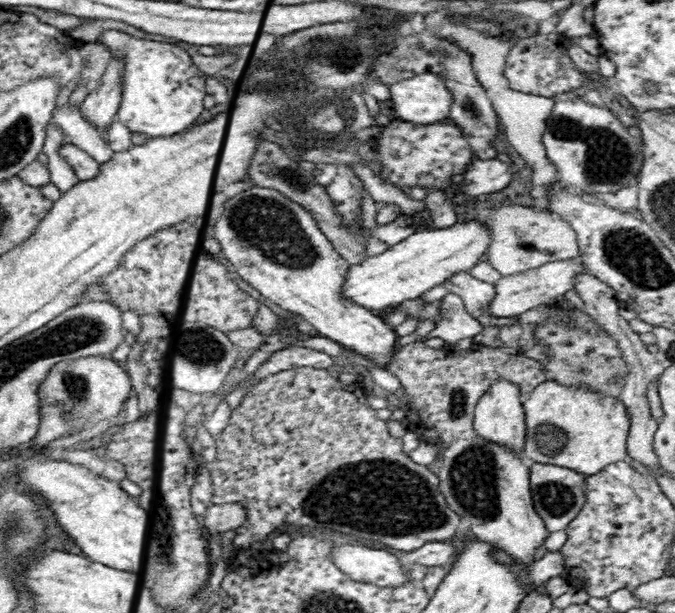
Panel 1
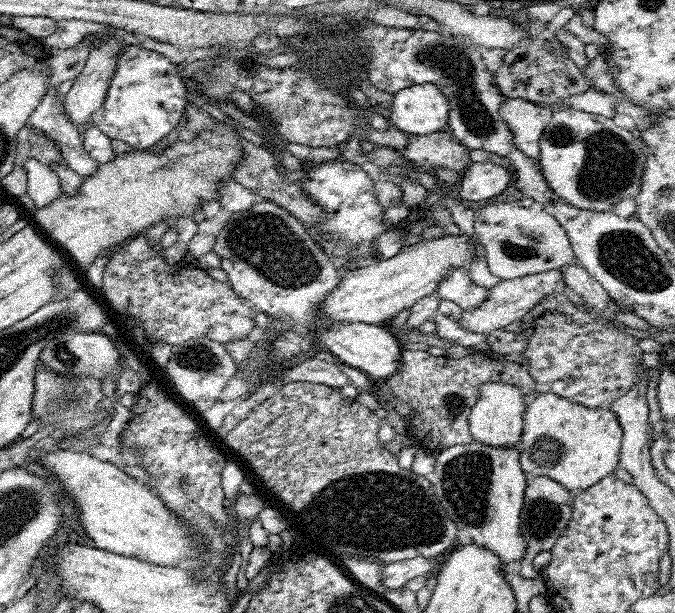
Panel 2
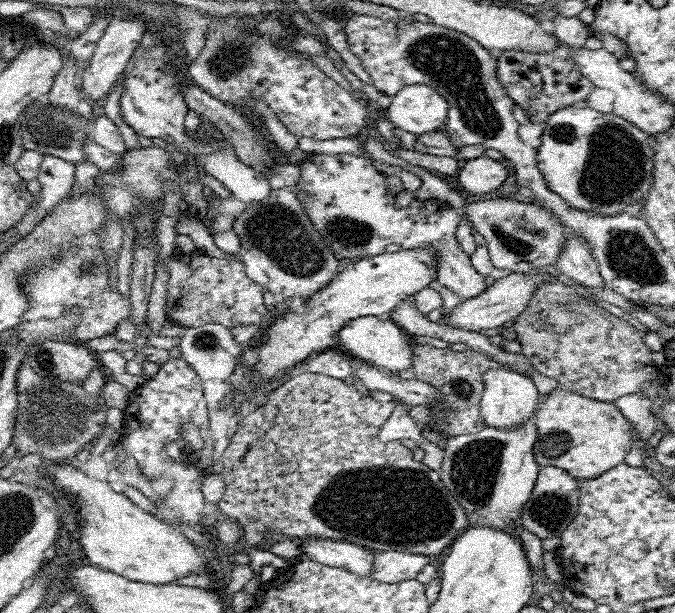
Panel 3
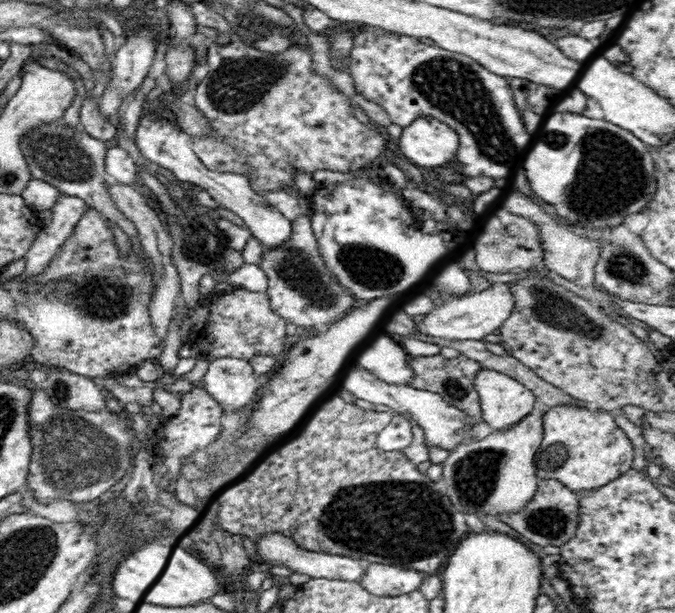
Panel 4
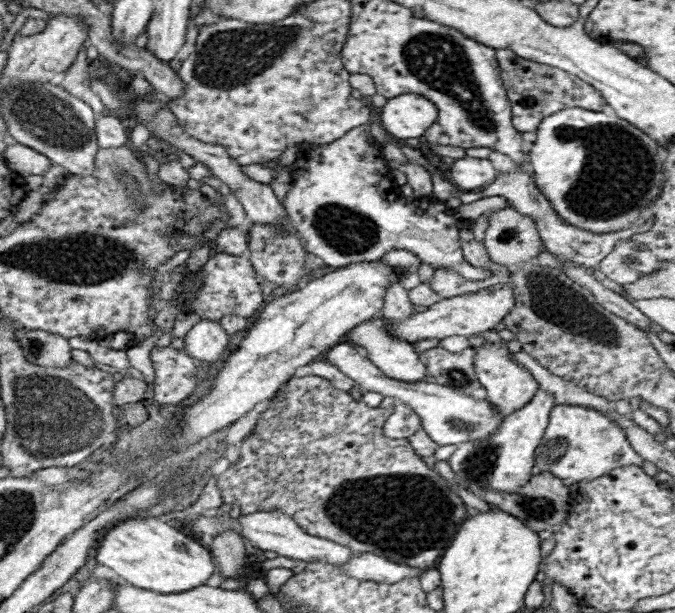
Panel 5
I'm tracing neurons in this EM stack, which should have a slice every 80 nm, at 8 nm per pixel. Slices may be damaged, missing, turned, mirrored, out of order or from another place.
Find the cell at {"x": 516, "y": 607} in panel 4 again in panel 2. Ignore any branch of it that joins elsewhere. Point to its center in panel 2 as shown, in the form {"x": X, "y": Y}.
{"x": 471, "y": 600}

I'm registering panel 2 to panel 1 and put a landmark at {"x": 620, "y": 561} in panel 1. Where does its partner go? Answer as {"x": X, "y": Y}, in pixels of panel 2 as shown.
{"x": 604, "y": 582}

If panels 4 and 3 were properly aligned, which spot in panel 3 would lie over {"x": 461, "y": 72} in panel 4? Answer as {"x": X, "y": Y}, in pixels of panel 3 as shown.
{"x": 450, "y": 46}

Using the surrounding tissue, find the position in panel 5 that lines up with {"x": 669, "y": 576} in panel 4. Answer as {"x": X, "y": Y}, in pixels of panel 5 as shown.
{"x": 661, "y": 564}

